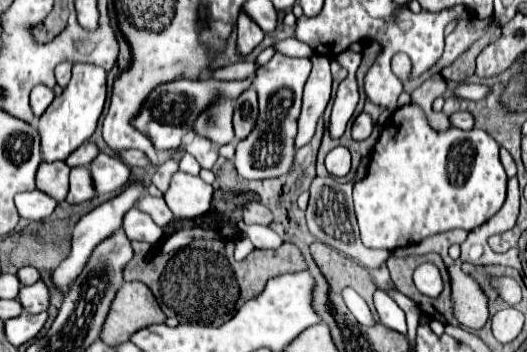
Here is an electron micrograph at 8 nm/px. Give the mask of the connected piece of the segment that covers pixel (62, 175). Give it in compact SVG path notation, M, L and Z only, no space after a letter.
M42 162L36 172L36 188L56 202L62 202L68 188L70 168L64 162Z

